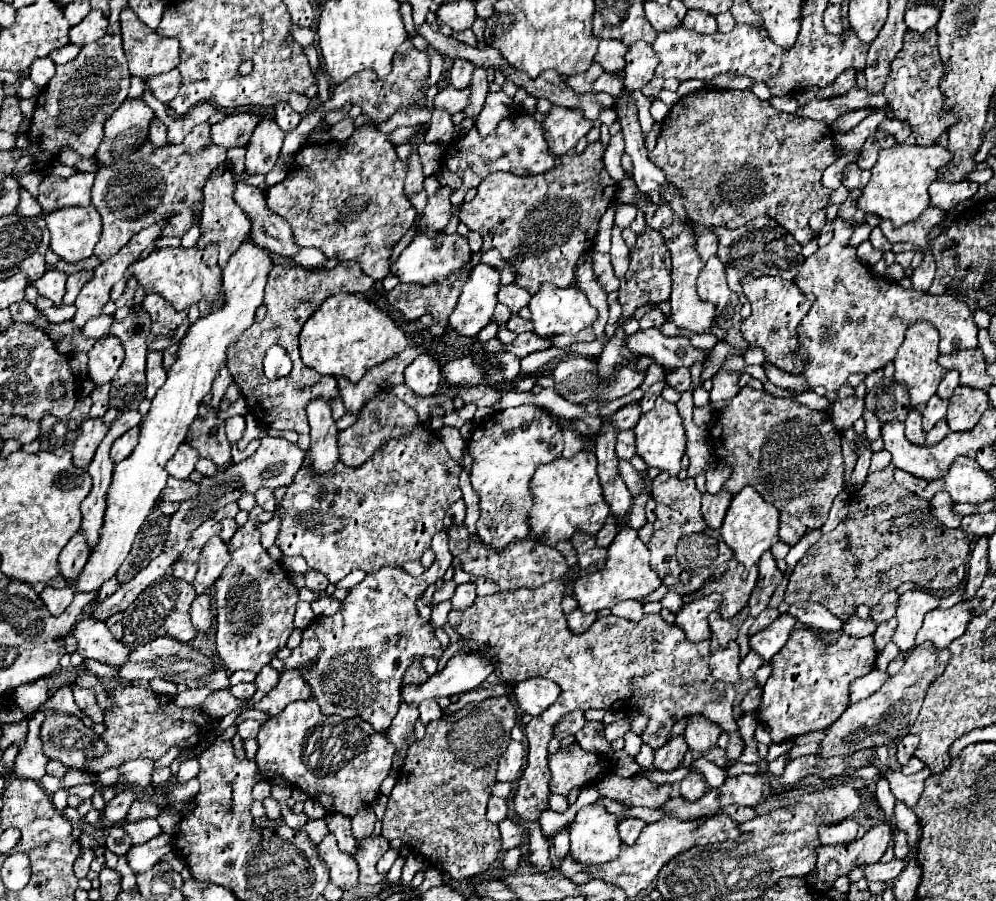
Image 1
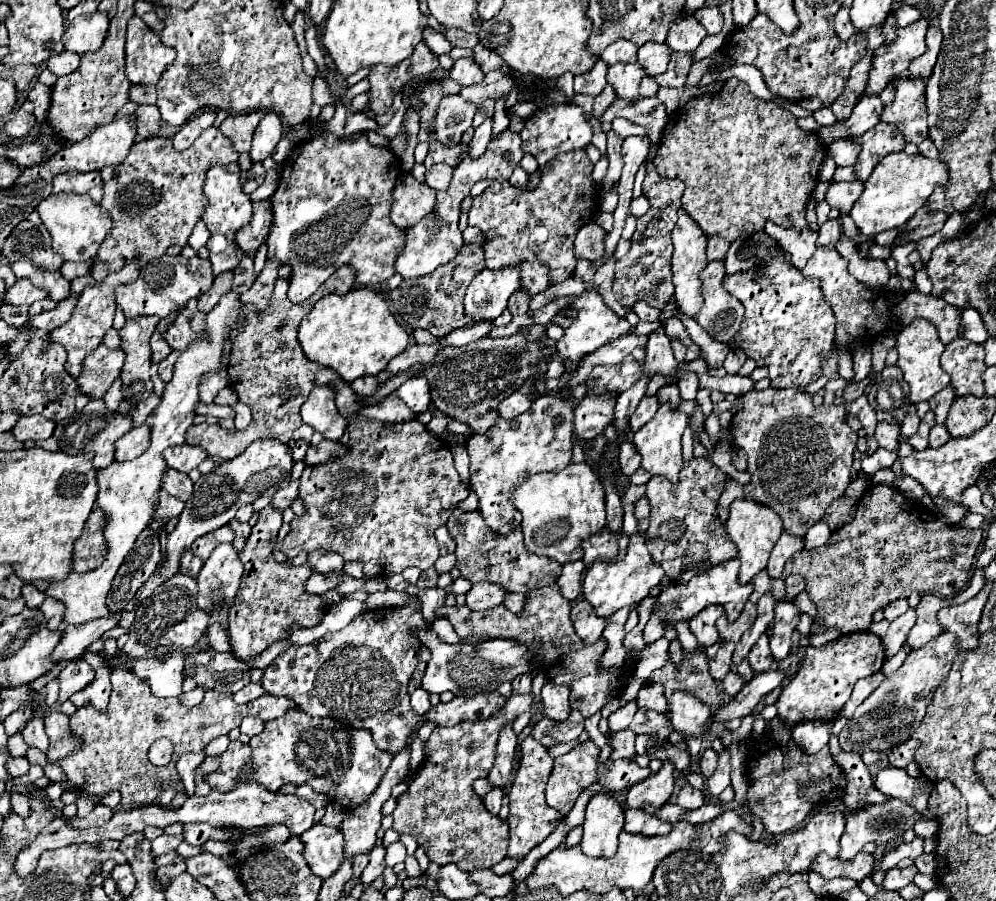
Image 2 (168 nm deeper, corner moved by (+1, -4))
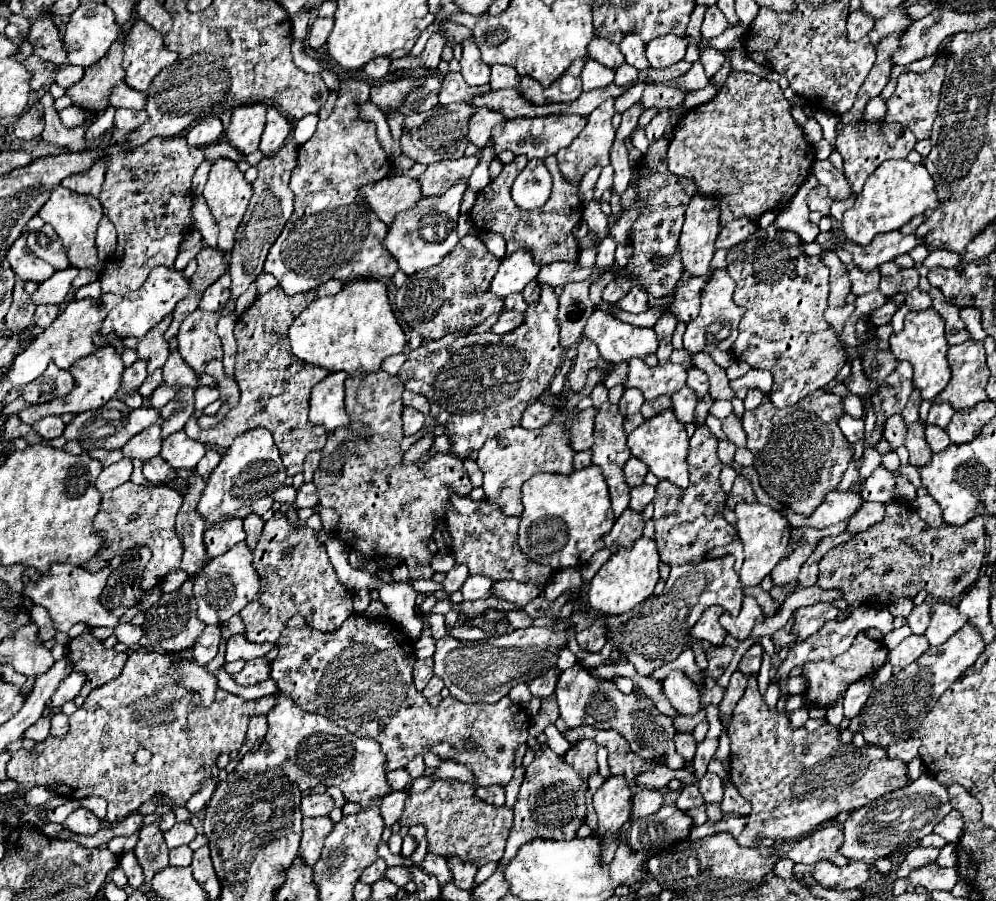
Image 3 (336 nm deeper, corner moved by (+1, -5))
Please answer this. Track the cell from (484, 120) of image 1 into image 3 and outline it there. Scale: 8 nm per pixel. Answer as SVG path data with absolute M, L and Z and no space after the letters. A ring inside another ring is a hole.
M477 157L457 159L457 161L445 159L445 161L441 161L441 163L427 165L425 173L419 177L423 197L445 193L445 191L447 191L451 185L455 185L461 177L469 177L475 165L477 165Z

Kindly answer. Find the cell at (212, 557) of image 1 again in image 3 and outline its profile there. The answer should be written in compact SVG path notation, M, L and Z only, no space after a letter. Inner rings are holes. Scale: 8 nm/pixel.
M241 541L221 557L207 561L207 565L199 571L193 587L193 593L199 601L197 617L205 625L223 625L231 615L239 613L249 601L253 601L257 597L257 591L259 591L259 575L253 569L253 555L247 549L245 541Z

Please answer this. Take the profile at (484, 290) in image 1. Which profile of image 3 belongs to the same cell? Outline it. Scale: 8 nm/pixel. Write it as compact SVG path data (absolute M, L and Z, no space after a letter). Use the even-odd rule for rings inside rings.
M521 249L511 257L507 257L505 261L501 261L489 291L493 291L497 297L503 299L515 291L523 291L523 287L531 283L537 277L537 273L539 265L533 263L531 255L525 249Z

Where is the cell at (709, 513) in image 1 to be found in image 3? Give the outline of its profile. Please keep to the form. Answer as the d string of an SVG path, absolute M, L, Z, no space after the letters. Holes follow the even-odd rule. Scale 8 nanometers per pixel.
M737 475L735 483L733 483L733 489L731 489L731 493L727 495L727 507L733 509L733 507L735 507L737 503L741 503L741 501L755 503L755 493L753 493L751 483L749 483L745 477Z

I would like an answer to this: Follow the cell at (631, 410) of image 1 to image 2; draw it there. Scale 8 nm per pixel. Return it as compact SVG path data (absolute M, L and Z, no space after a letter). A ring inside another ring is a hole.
M645 396L645 398L639 402L635 414L631 416L631 424L629 424L629 426L631 426L631 432L637 432L645 422L649 422L649 420L653 418L653 414L657 412L657 408L659 408L657 396Z

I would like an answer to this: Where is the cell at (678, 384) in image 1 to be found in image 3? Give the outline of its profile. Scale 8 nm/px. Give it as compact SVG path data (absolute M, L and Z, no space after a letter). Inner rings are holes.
M693 367L693 369L689 369L687 371L687 387L691 387L693 391L695 391L695 395L699 397L699 399L703 399L705 395L707 395L707 389L709 389L709 379L707 379L707 373L705 371L701 371L701 369L697 369L697 367Z

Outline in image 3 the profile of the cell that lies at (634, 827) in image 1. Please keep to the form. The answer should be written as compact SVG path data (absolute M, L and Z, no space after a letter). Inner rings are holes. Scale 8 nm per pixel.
M661 807L657 813L637 819L629 831L629 847L637 851L659 851L683 841L691 829L691 817L677 807Z

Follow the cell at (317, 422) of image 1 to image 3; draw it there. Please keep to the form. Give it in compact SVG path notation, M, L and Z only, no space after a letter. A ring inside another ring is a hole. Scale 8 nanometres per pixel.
M329 373L327 379L317 383L311 391L309 421L313 425L321 425L327 433L333 433L337 427L349 425L349 415L345 413L345 379L347 379L347 373Z

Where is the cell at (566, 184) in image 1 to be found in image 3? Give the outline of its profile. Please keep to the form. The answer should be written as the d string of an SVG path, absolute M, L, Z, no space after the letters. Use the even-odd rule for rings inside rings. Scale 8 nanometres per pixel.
M517 155L511 163L503 165L503 171L499 173L497 179L493 179L483 191L477 193L477 201L471 209L471 217L479 219L479 227L487 229L487 231L495 231L499 233L505 243L507 243L507 251L505 257L513 255L519 249L527 249L533 255L533 261L537 261L539 265L545 263L553 263L553 261L565 261L565 263L577 263L579 257L579 247L577 247L577 239L573 235L573 227L579 223L581 219L581 211L583 211L583 203L579 199L579 181L577 183L569 183L561 171L557 169L557 163L553 163L555 157L549 157L549 171L553 177L553 191L547 199L547 203L539 209L533 211L525 211L519 209L513 199L511 199L511 183L515 181L515 177L519 175L519 171L525 167L525 157Z

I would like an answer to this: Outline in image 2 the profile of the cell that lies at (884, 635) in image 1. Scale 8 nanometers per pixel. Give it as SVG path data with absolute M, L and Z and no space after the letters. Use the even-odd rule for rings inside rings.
M909 608L905 614L901 614L899 618L895 618L887 630L887 636L883 638L883 646L885 646L885 654L887 658L895 656L901 648L901 644L905 642L909 630L915 626L917 622L917 614L913 608Z

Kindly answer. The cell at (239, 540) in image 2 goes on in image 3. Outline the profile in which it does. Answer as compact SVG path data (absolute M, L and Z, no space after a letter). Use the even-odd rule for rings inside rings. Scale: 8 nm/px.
M247 515L247 517L243 519L243 529L245 529L245 533L247 533L245 543L247 543L247 547L253 551L255 545L257 545L257 539L259 539L259 535L261 535L261 529L263 529L261 517L257 517L257 515Z

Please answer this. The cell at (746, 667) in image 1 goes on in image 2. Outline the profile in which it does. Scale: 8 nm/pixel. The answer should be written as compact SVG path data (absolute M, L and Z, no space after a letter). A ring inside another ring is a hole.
M729 672L729 674L723 678L723 682L721 682L721 690L723 690L725 694L729 694L729 696L735 696L743 684L745 684L745 682L743 682L743 678L741 678L739 674Z

